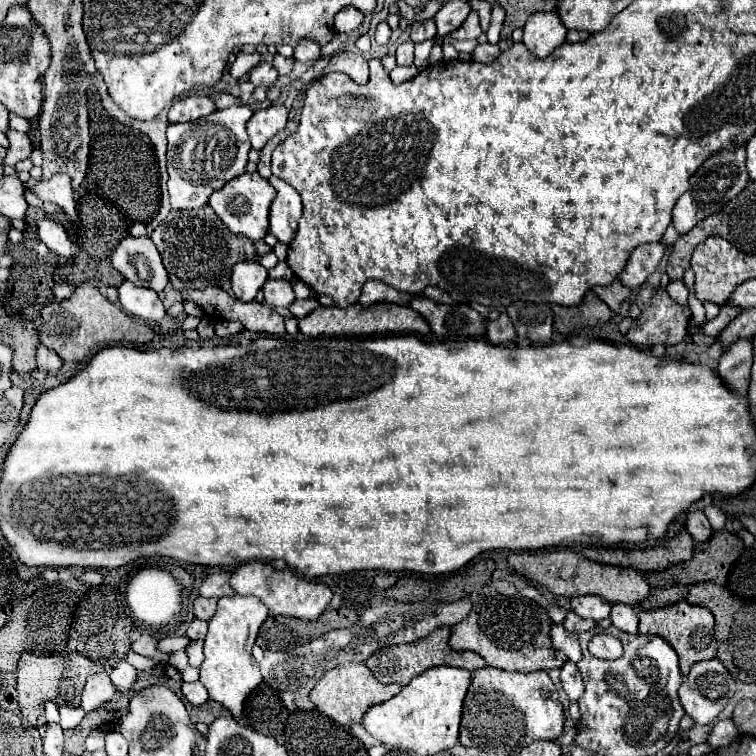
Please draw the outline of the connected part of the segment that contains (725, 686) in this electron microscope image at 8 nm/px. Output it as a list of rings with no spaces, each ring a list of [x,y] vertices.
[[[717,660],[691,668],[679,688],[679,700],[695,724],[711,724],[735,694],[735,680]]]

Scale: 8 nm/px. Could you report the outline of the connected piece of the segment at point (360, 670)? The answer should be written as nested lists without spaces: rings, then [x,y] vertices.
[[[345,664],[345,666],[337,666],[331,672],[327,672],[311,690],[311,700],[313,704],[327,714],[331,720],[343,724],[343,726],[351,726],[351,724],[359,724],[363,714],[379,704],[385,702],[389,698],[393,698],[395,694],[401,692],[401,686],[397,684],[381,684],[375,676],[371,676],[371,670],[365,664]]]

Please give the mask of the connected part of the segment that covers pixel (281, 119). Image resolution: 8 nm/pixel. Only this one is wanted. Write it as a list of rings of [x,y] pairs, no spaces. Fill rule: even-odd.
[[[283,104],[257,110],[247,122],[247,134],[251,146],[255,150],[261,150],[269,138],[273,138],[279,130],[285,128],[285,124],[287,124],[287,108]]]

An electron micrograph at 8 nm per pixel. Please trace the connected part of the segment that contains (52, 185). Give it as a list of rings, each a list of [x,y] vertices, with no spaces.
[[[57,174],[47,182],[37,182],[33,188],[33,194],[37,194],[41,200],[47,202],[55,202],[59,204],[69,220],[77,218],[77,210],[75,210],[75,194],[71,190],[71,180],[67,174]]]

